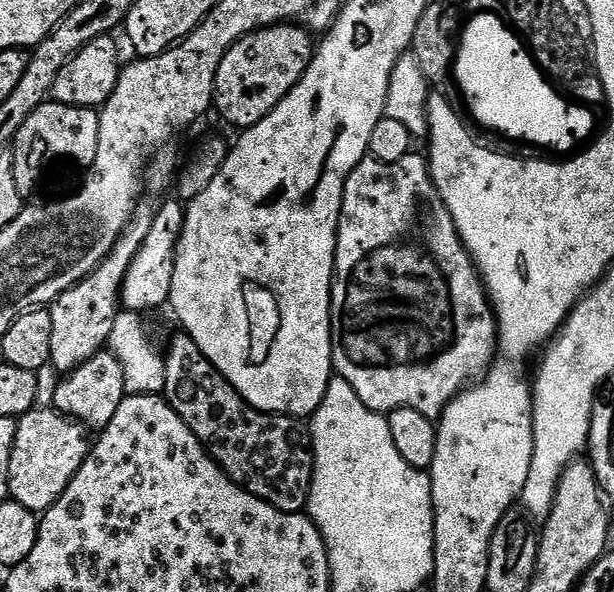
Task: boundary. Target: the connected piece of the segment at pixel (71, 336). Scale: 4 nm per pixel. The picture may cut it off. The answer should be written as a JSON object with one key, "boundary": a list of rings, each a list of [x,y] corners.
{"boundary":[[[138,209],[106,258],[83,281],[67,288],[67,292],[59,295],[48,307],[51,316],[49,361],[52,369],[58,370],[58,375],[69,374],[87,360],[91,360],[91,356],[100,354],[106,349],[111,328],[115,324],[121,306],[121,285],[131,260],[139,252],[143,240],[147,240],[147,232],[151,232],[153,215],[152,209]]]}

